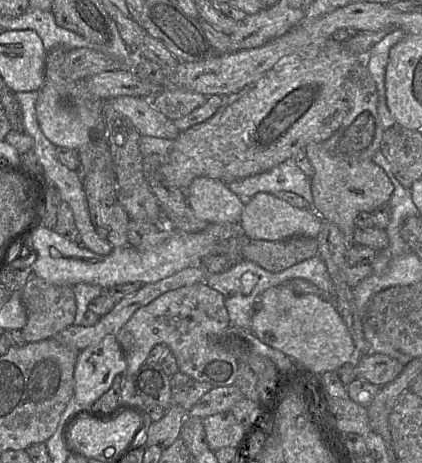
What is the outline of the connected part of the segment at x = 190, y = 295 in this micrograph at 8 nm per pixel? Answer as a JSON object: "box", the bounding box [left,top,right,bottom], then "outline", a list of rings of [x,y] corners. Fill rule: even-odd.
{"box":[116,283,238,387],"outline":[[[195,283],[163,293],[136,310],[116,335],[127,363],[126,375],[134,375],[146,362],[151,349],[164,344],[175,356],[180,372],[213,387],[231,386],[237,378],[238,362],[211,342],[212,335],[228,326],[230,318],[224,297],[207,284]]]}

